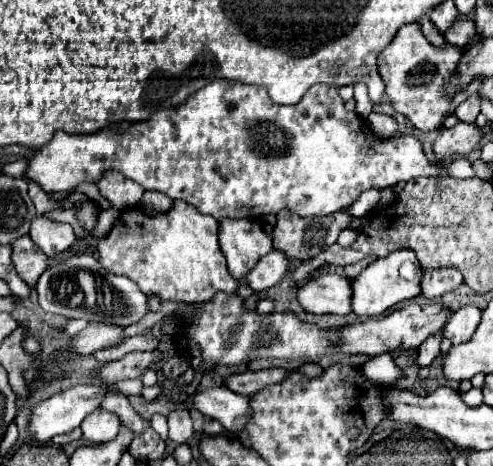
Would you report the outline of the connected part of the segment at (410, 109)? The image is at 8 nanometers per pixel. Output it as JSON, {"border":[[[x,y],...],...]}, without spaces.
{"border":[[[418,23],[400,27],[394,41],[378,55],[378,73],[386,85],[386,97],[394,111],[408,117],[420,131],[438,131],[452,105],[440,95],[440,87],[454,75],[460,57],[462,49],[454,45],[444,45],[444,49],[430,45]]]}

